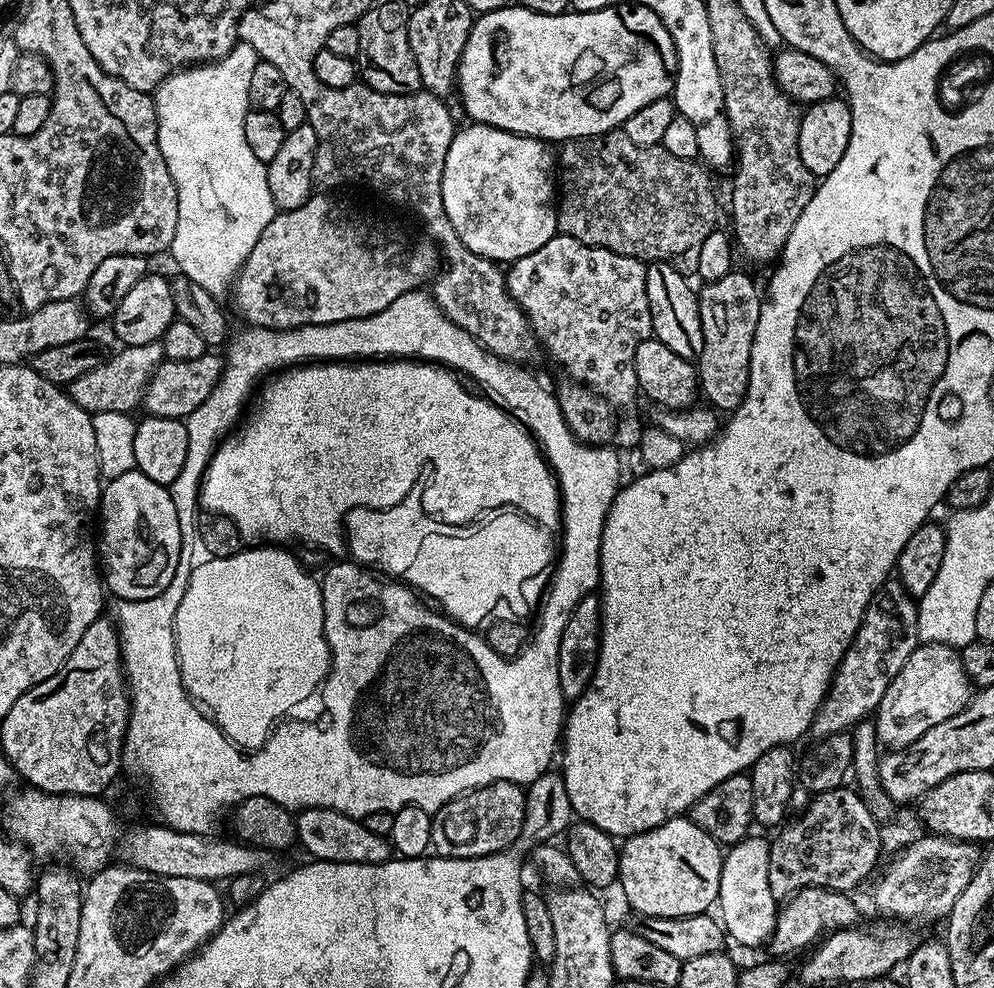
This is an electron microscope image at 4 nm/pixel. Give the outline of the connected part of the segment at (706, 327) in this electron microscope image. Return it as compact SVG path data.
M733 270L726 278L707 281L698 292L702 322L702 354L698 361L698 388L713 409L731 414L744 401L750 378L750 354L760 317L762 292L744 272Z

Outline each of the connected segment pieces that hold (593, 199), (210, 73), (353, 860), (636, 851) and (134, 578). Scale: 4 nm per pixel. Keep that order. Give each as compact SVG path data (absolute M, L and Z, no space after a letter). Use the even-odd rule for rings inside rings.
M622 130L603 132L597 136L583 136L577 140L563 141L561 152L558 152L558 207L556 209L556 227L561 233L574 238L583 244L589 244L595 248L605 248L614 254L632 256L635 260L655 262L657 264L669 264L685 274L695 273L698 266L698 258L702 254L702 242L710 238L710 234L717 227L716 224L716 192L712 189L712 180L709 169L703 163L696 160L678 158L670 154L662 146L638 146L638 142L630 142L630 138Z
M237 42L230 54L220 60L185 66L172 73L156 87L154 93L158 146L178 194L178 230L174 230L170 257L180 267L177 269L183 276L198 282L198 286L210 290L210 294L217 298L223 297L223 292L225 295L233 287L241 266L246 258L250 258L250 250L254 250L254 242L262 238L262 230L270 226L278 211L270 194L267 167L258 162L246 143L244 115L250 110L248 87L250 74L254 74L257 63L254 46Z
M305 808L296 816L296 838L299 847L309 852L312 860L329 860L347 864L385 864L393 859L389 837L366 830L363 819L335 812L333 808Z
M674 816L662 822L662 826L627 837L619 845L619 849L618 888L624 891L629 906L634 910L633 913L658 918L703 916L717 903L725 853L721 845L717 844L714 838L710 838L710 834L706 834L706 830L702 830L691 818Z
M139 470L107 481L98 509L98 563L109 593L121 600L154 598L178 570L182 534L171 491Z

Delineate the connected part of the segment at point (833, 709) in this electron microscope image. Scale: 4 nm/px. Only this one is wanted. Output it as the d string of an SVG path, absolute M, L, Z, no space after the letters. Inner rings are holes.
M890 578L881 586L872 601L866 606L862 622L858 626L852 645L846 650L842 662L832 676L832 685L828 687L826 698L816 712L811 727L811 735L816 740L828 735L848 732L861 720L869 719L886 694L886 686L894 682L898 670L906 666L906 658L917 646L918 614L917 601L908 593L907 587L899 584L896 578Z

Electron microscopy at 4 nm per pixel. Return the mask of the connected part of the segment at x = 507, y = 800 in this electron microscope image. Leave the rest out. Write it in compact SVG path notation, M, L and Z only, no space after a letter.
M499 780L485 788L473 788L462 796L455 796L432 816L431 847L441 856L474 858L489 856L510 846L523 826L525 789L519 784Z

